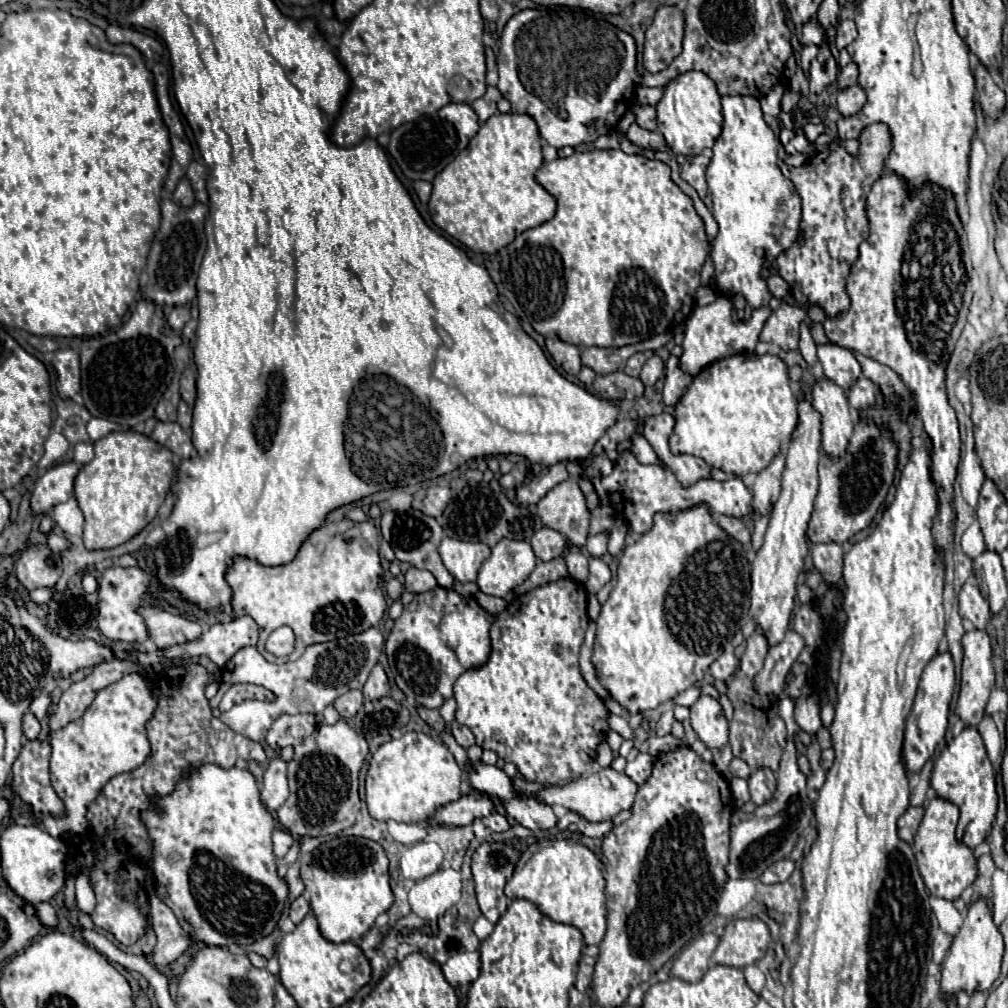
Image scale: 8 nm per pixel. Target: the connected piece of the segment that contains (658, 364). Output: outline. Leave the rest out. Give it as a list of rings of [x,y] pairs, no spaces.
[[[651,356],[651,358],[643,364],[639,378],[641,378],[641,382],[643,382],[645,386],[653,386],[653,384],[659,380],[661,374],[663,374],[663,360],[661,360],[659,356]]]

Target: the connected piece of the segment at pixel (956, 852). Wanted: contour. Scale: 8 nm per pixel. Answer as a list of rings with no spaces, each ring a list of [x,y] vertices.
[[[933,798],[925,808],[925,816],[913,844],[913,854],[917,858],[917,866],[925,880],[925,886],[933,896],[943,896],[947,900],[957,900],[961,892],[977,878],[977,860],[973,856],[973,850],[959,842],[955,836],[957,820],[959,808],[955,804],[943,798]]]

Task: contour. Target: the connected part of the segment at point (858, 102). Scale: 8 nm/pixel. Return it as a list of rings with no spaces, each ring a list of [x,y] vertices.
[[[851,86],[847,90],[841,90],[837,94],[837,110],[843,118],[855,116],[857,112],[861,112],[863,104],[865,104],[865,92],[859,86]]]

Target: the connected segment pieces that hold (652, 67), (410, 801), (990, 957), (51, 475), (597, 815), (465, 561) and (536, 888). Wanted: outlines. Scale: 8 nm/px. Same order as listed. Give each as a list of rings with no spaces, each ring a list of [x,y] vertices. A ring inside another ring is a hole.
[[[659,6],[653,24],[645,32],[643,68],[647,72],[665,70],[681,52],[685,16],[677,6]]]
[[[407,732],[399,740],[381,744],[371,756],[365,778],[367,808],[377,820],[421,822],[443,804],[457,800],[461,796],[459,784],[461,768],[447,746],[423,732]]]
[[[977,898],[967,910],[963,926],[951,944],[949,956],[941,964],[943,994],[957,994],[959,990],[965,990],[967,994],[971,994],[973,990],[989,990],[993,982],[999,978],[1001,958],[1003,958],[1003,936],[997,924],[993,922],[991,906],[987,904],[985,898]]]
[[[75,460],[61,462],[51,466],[33,488],[31,496],[31,508],[35,514],[49,512],[55,504],[67,502],[73,496],[73,480],[79,472],[79,464]]]
[[[603,768],[591,776],[583,776],[583,778],[571,780],[567,784],[545,786],[539,792],[539,798],[549,806],[561,804],[561,806],[577,812],[579,816],[583,816],[589,822],[605,822],[623,810],[631,810],[635,794],[637,794],[637,784],[627,774],[615,772],[613,768]]]
[[[445,536],[439,544],[439,554],[445,568],[459,582],[475,582],[479,566],[487,560],[489,552],[491,550],[487,544],[453,540],[449,536]]]
[[[565,838],[537,841],[522,853],[513,878],[505,886],[505,896],[531,900],[551,920],[579,928],[587,946],[597,946],[607,930],[605,878],[599,864],[599,858],[583,844]]]

